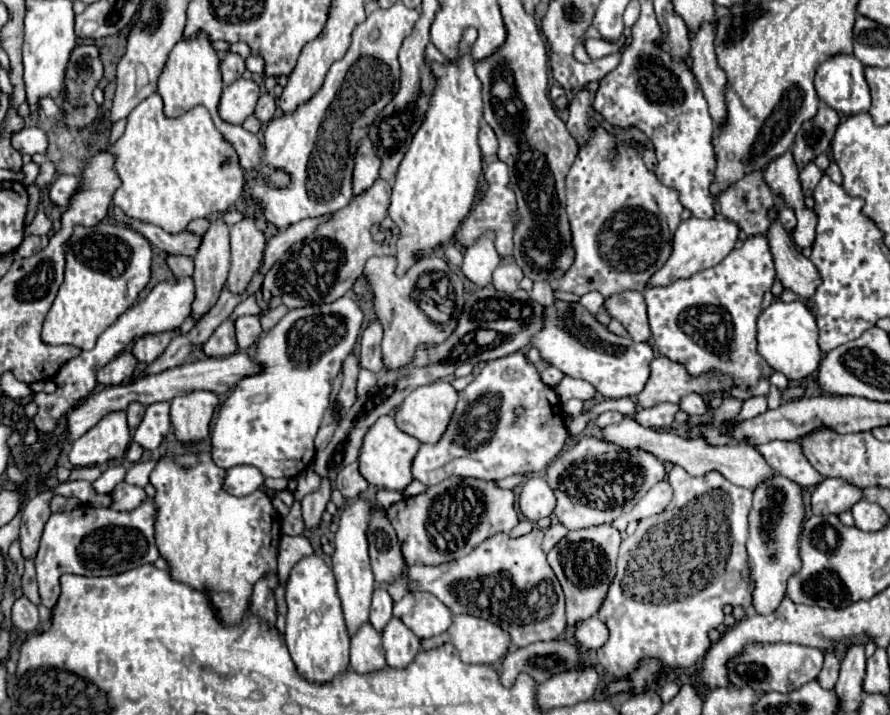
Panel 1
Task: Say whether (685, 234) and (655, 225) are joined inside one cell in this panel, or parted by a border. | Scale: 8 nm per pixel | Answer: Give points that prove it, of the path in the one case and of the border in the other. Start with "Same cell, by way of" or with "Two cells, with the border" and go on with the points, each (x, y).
Two cells, with the border (645, 288), (648, 279), (664, 266), (668, 257), (672, 254), (673, 234)

